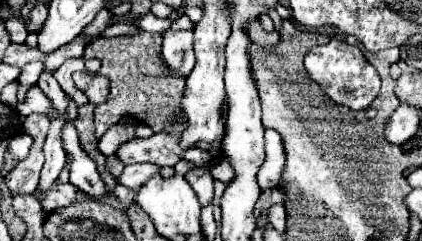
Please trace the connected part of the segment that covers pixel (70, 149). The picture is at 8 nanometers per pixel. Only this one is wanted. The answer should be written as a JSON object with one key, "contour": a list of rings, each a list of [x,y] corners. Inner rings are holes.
{"contour":[[[68,122],[62,128],[62,146],[68,158],[68,170],[70,170],[70,184],[80,188],[82,192],[90,196],[102,196],[108,190],[104,188],[104,182],[98,176],[96,162],[80,148],[76,128]]]}

